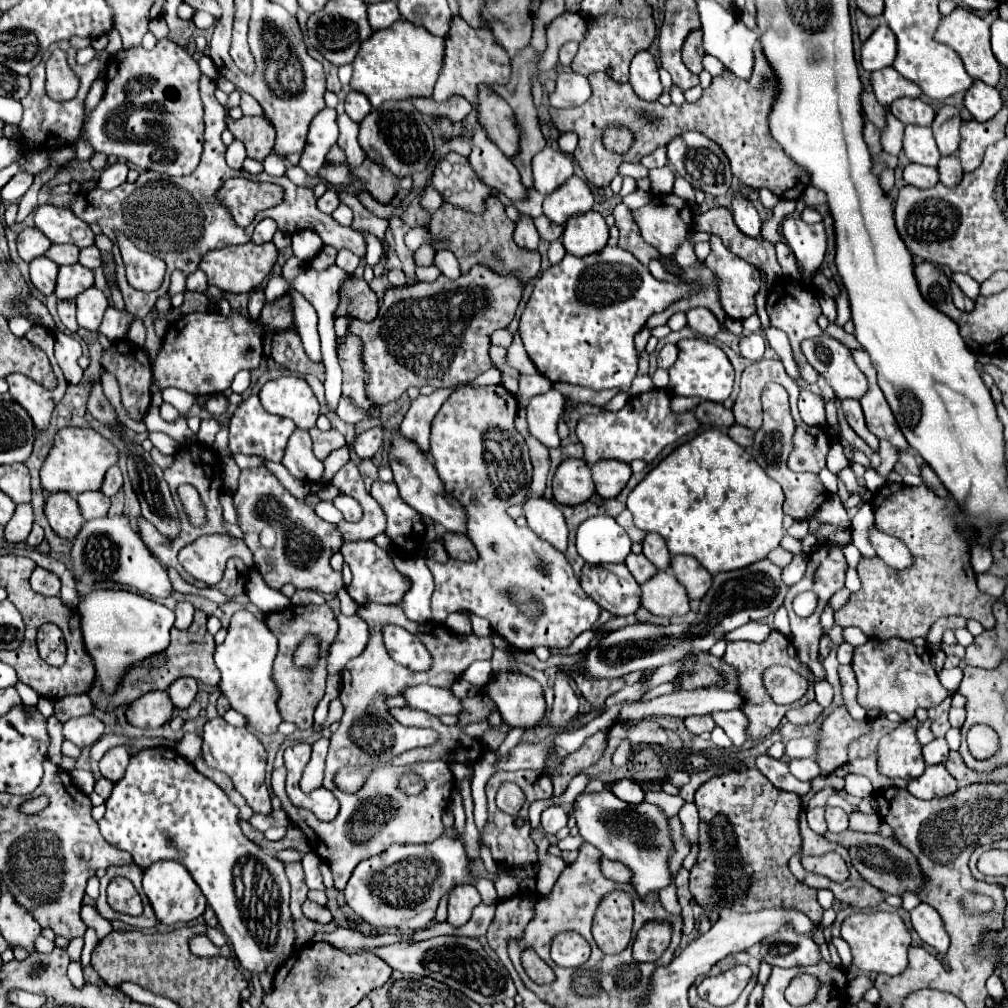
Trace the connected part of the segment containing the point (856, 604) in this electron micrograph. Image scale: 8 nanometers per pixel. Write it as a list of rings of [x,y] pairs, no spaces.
[[[886,484],[874,494],[874,516],[878,530],[894,534],[904,540],[914,554],[914,566],[908,570],[892,570],[880,558],[862,558],[858,576],[862,588],[850,596],[848,604],[834,614],[836,624],[842,628],[856,626],[868,638],[926,638],[930,626],[950,614],[978,620],[986,630],[994,628],[992,604],[996,598],[982,594],[976,588],[976,574],[970,566],[970,546],[964,534],[966,524],[952,520],[956,502],[940,498],[926,486]]]

